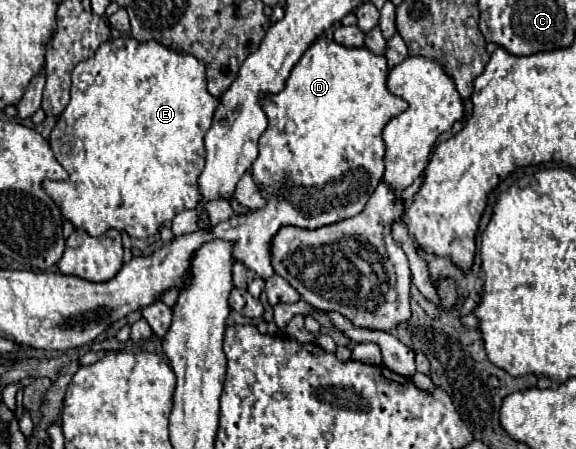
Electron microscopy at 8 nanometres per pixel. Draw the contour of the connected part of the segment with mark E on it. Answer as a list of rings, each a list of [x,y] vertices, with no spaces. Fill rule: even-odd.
[[[133,36],[109,40],[73,70],[71,100],[49,138],[55,158],[69,172],[69,178],[65,182],[45,182],[43,188],[59,204],[63,216],[91,236],[101,236],[109,228],[123,230],[133,238],[153,236],[175,214],[193,210],[201,202],[197,180],[207,156],[203,136],[211,128],[219,104],[221,98],[207,92],[205,64],[195,56],[175,52],[155,40],[137,42]],[[85,74],[91,76],[91,82],[83,80]]]

